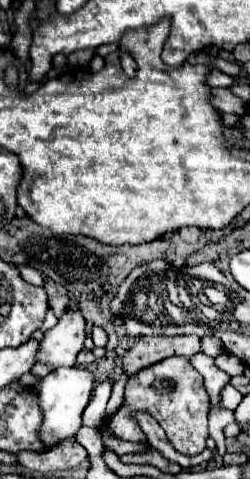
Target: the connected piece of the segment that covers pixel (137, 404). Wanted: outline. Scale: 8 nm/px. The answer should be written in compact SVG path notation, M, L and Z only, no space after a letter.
M169 357L153 367L141 369L135 377L131 377L125 385L125 403L107 417L109 429L115 433L115 437L131 443L143 443L147 445L145 433L141 433L137 419L133 413L145 411L157 419L157 423L165 429L171 445L185 453L185 455L197 455L205 449L205 439L209 437L207 429L207 415L209 415L209 397L203 387L201 375L193 369L187 357Z

